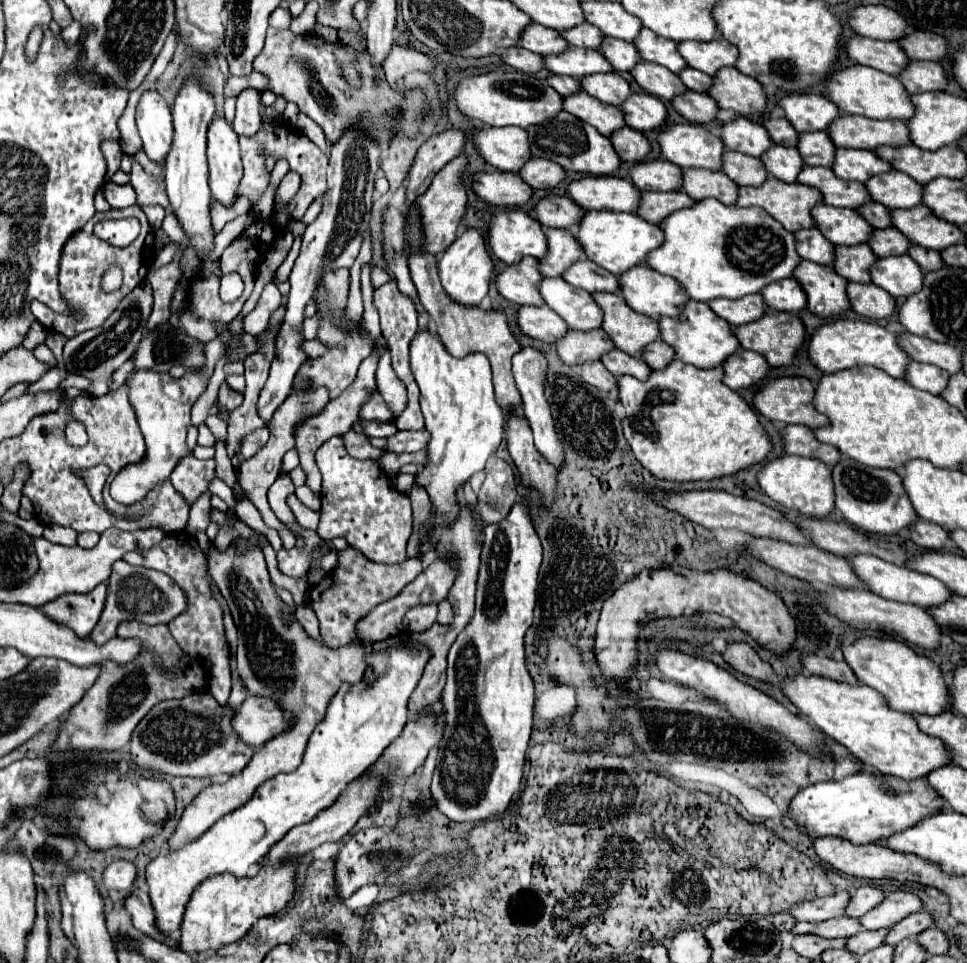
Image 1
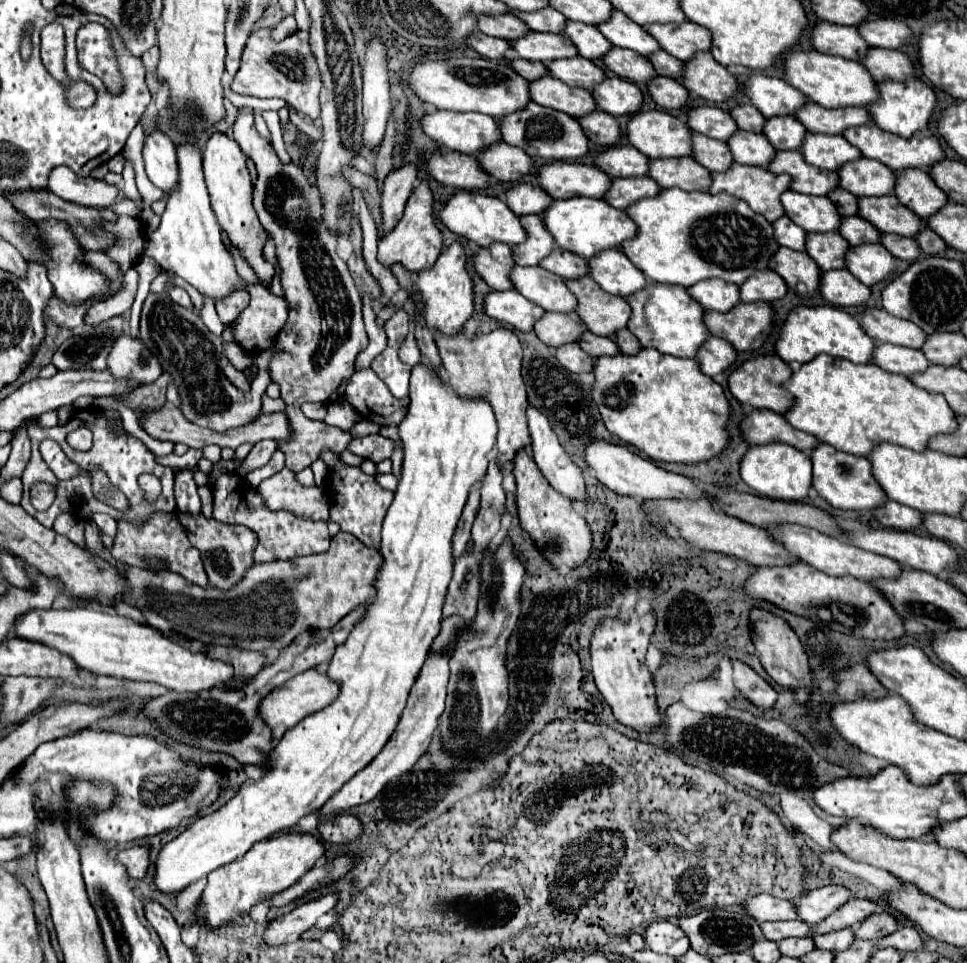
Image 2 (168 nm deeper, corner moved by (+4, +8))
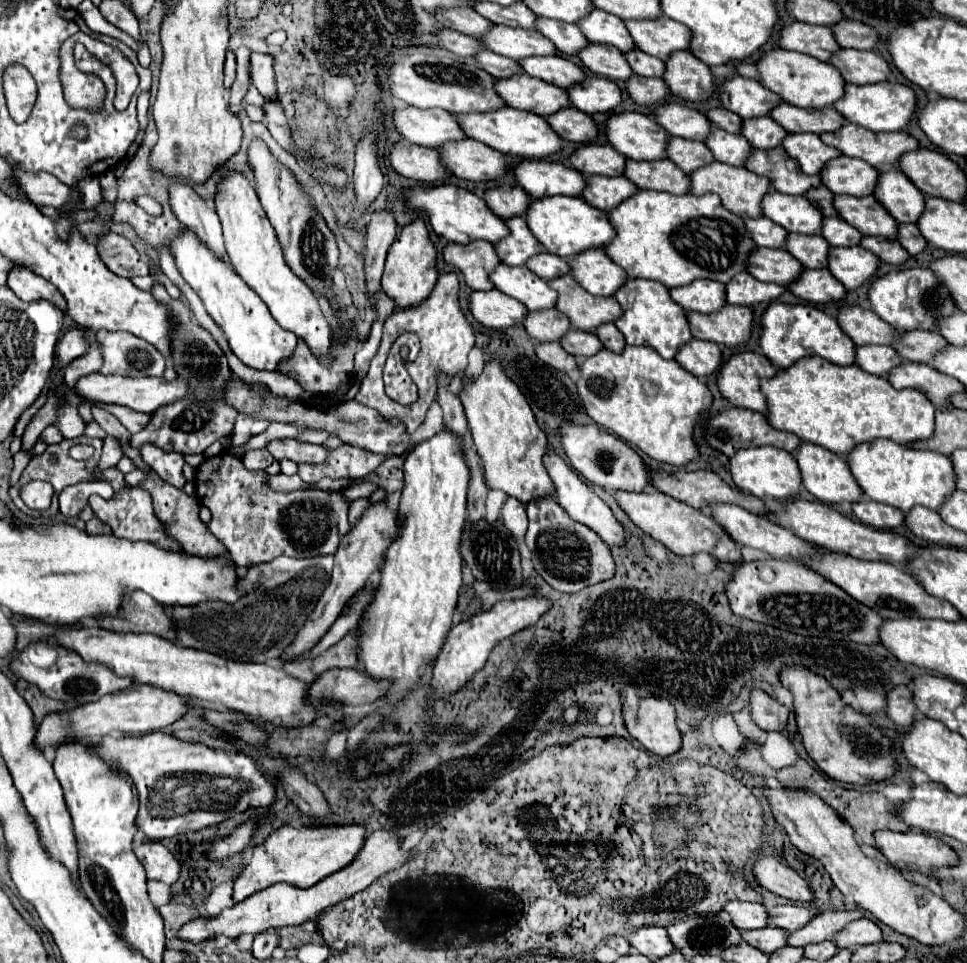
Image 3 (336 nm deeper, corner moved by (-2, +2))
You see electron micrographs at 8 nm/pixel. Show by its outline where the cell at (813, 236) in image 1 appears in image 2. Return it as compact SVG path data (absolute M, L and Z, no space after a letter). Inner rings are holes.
M781 216L777 222L773 222L773 232L775 232L775 240L781 246L787 246L791 250L805 250L805 230L789 222L789 218Z

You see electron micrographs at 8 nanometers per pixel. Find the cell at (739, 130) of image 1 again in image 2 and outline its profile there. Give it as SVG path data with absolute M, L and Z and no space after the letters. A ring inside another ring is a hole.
M697 106L697 108L689 108L685 116L687 116L685 124L693 132L705 134L705 136L715 138L715 140L723 140L725 142L737 130L737 124L729 116L729 112L723 112L719 108Z

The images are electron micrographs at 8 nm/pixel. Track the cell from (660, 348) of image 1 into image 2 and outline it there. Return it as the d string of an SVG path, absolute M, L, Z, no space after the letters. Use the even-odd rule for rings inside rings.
M627 328L617 330L615 338L617 338L617 346L619 346L619 350L625 352L625 354L633 354L633 352L637 352L637 350L641 348L641 346L637 344L637 340L633 338L633 334L629 334Z

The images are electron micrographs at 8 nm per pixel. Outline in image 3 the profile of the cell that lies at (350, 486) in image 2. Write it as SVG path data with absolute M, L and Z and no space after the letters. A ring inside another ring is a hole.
M357 498L357 500L353 500L353 502L349 504L349 524L355 526L357 520L363 516L363 512L365 512L369 506L373 506L369 498Z

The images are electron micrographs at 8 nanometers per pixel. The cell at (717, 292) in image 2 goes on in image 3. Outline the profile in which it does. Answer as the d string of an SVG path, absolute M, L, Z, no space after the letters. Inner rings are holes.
M695 280L683 288L671 288L671 298L689 312L711 314L727 304L725 286L715 280Z

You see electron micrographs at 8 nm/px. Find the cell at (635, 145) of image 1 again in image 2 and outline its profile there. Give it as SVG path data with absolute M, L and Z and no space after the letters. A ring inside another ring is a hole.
M593 110L591 114L585 114L583 118L577 118L577 122L581 124L585 136L599 146L613 146L619 142L621 138L621 130L619 124L613 116L601 112L601 110Z

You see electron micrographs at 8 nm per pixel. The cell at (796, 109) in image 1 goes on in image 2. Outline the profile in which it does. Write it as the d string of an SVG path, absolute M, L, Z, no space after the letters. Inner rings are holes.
M753 74L747 82L743 82L743 94L765 118L793 114L793 110L807 102L805 96L799 90L793 90L793 86L785 84L785 80L765 74Z

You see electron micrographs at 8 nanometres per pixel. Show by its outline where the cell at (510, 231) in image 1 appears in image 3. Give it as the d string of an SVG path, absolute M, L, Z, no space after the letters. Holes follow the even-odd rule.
M445 182L445 184L437 184L431 190L415 186L411 192L405 194L405 198L407 198L409 208L423 210L425 216L429 218L429 224L433 226L433 230L449 242L469 244L475 240L487 240L491 244L497 244L499 240L509 236L509 228L507 228L505 220L495 216L495 212L491 212L491 208L487 208L487 202L483 198L479 198L473 192L459 188L455 184Z

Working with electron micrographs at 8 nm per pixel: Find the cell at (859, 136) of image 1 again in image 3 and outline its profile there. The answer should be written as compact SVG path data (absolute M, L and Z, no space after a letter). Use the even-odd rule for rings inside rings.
M783 102L769 116L773 116L773 120L783 124L783 128L791 134L795 132L799 134L801 132L813 132L813 134L835 132L839 130L839 126L845 124L843 116L839 116L839 112L835 112L835 108L831 106L821 108L821 110L805 110L805 108L797 108L797 106Z

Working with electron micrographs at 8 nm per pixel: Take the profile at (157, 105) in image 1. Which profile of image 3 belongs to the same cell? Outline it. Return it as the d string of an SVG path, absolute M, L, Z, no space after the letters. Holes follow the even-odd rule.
M173 178L169 184L169 204L183 226L193 230L215 254L227 258L217 212L207 208L203 198L189 184Z

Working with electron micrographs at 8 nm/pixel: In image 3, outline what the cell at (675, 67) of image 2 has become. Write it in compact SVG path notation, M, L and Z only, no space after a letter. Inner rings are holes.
M631 50L625 56L627 56L627 62L631 64L631 68L633 68L635 74L663 78L663 60L647 56L645 52L639 52L639 50Z

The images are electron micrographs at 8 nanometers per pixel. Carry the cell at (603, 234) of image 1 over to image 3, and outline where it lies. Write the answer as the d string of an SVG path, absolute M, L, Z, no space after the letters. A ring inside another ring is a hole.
M549 196L535 200L525 220L535 234L535 238L545 246L547 252L557 254L561 258L571 260L573 256L591 250L591 248L603 248L615 238L615 226L609 222L607 212L593 208L583 198L571 198L571 196Z

